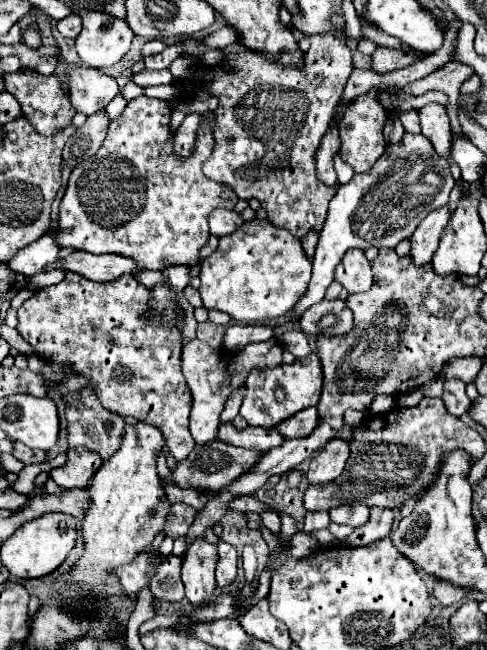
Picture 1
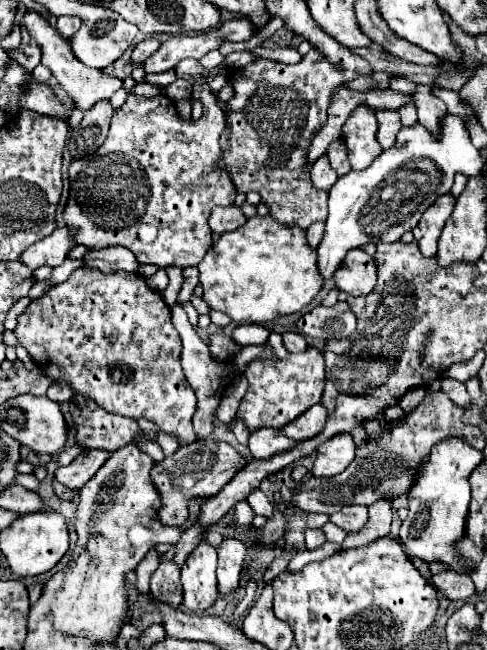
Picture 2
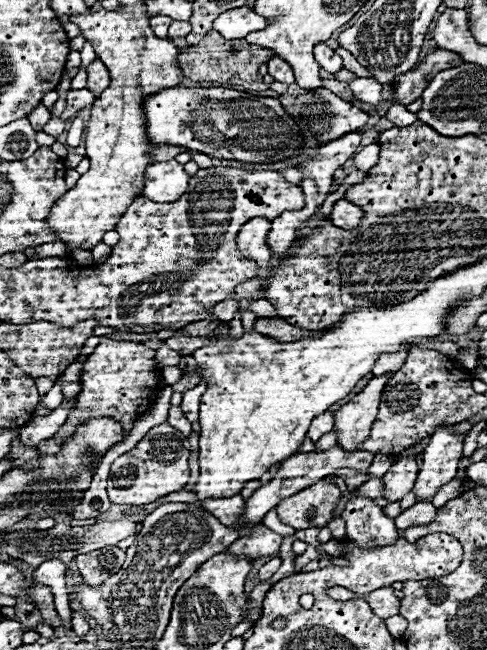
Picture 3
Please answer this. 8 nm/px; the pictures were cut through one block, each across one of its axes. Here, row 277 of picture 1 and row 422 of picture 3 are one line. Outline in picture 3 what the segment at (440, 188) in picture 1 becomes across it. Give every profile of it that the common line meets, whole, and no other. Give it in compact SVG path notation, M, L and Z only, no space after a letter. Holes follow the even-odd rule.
M324 412L324 414L320 414L320 416L316 416L312 420L310 430L308 430L308 436L316 442L316 440L320 440L320 436L332 432L332 426L334 426L334 416L330 412Z

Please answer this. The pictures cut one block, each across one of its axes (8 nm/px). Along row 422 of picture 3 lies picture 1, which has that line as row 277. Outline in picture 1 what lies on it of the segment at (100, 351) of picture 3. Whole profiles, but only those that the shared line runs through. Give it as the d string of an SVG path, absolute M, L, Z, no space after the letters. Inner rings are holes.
M68 272L60 284L36 290L34 296L18 308L18 332L48 362L74 366L78 368L76 372L90 378L94 382L96 396L100 398L104 408L120 416L134 416L138 420L158 426L168 442L170 454L176 458L176 462L180 462L188 458L196 444L192 440L192 434L188 432L192 396L180 366L182 340L176 328L168 330L164 326L146 326L140 320L142 308L148 308L148 298L150 290L144 288L130 274L124 274L110 284L96 284L92 280Z

